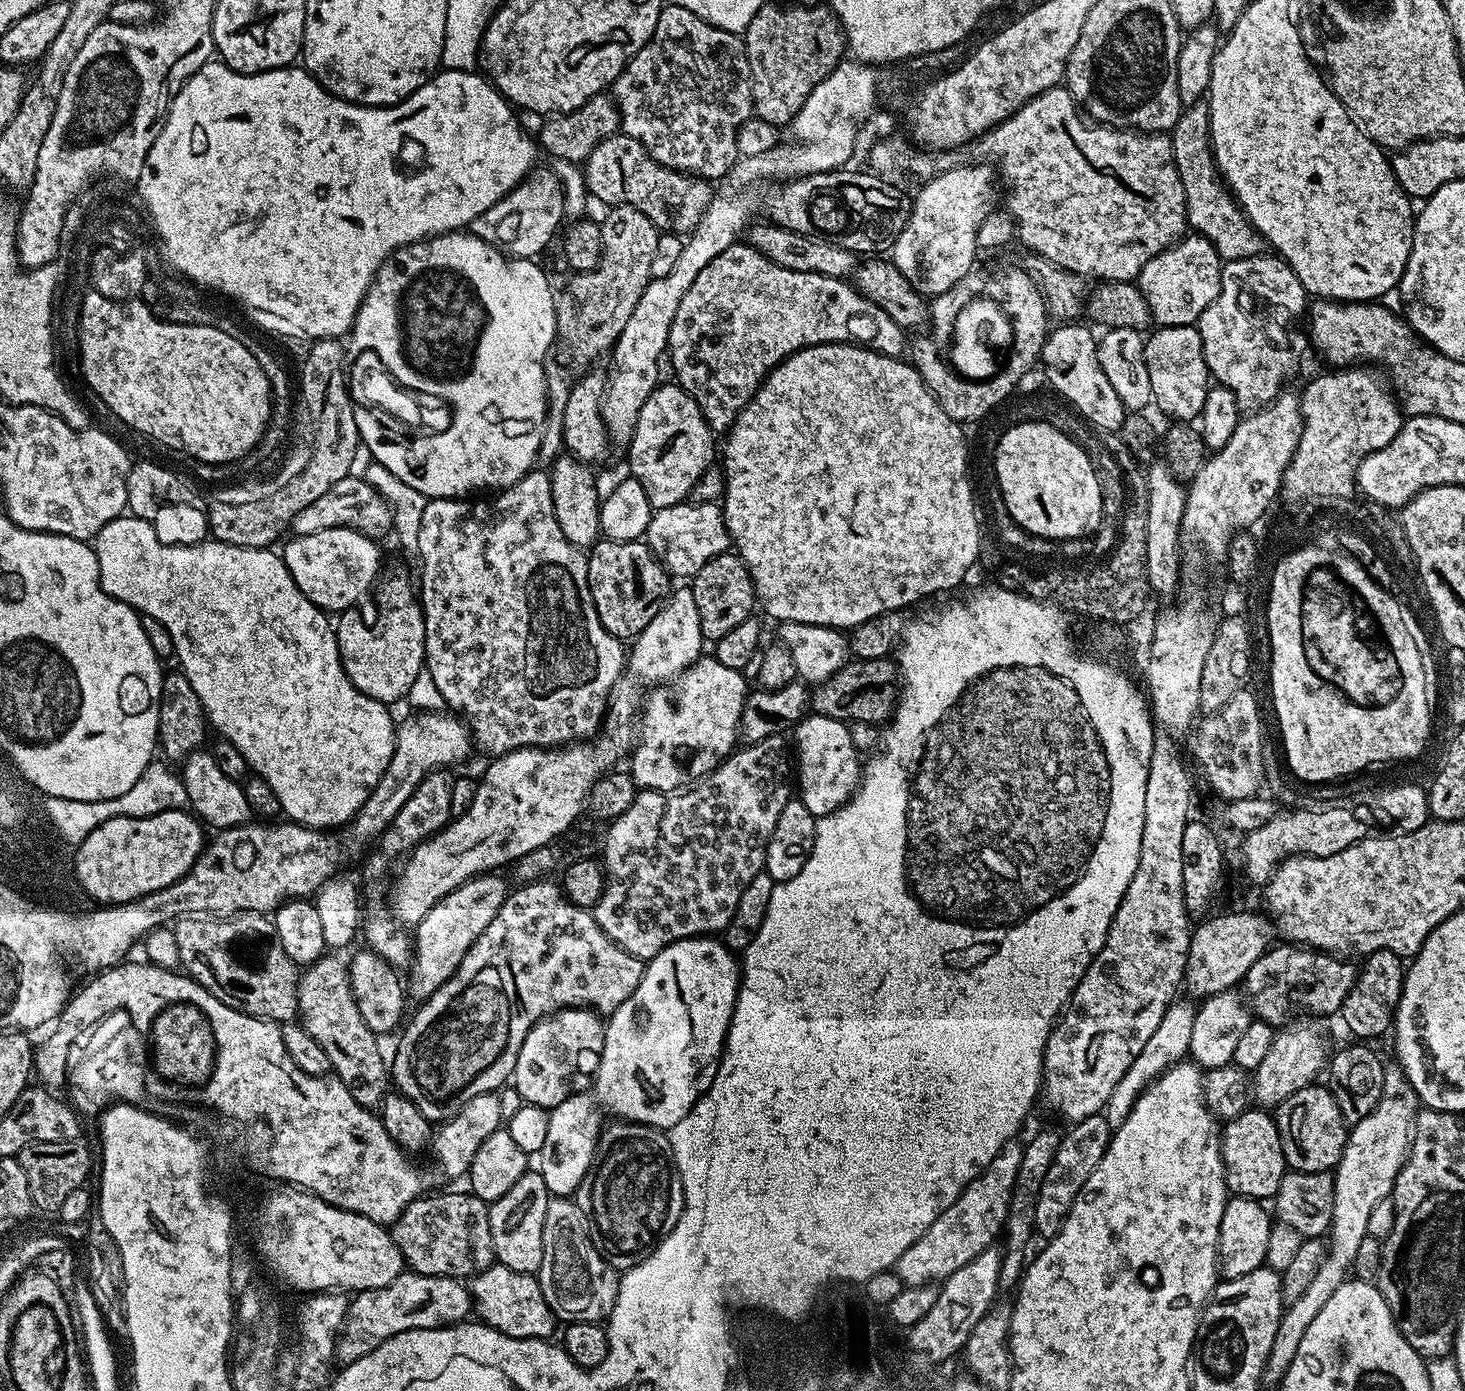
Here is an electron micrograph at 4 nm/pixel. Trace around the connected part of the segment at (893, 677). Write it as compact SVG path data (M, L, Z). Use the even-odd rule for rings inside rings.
M849 659L836 673L815 685L810 692L810 708L815 715L851 722L870 722L883 725L896 711L898 699L898 665L895 659Z

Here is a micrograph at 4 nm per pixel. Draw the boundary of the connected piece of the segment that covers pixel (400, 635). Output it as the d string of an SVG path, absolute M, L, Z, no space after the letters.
M403 567L400 568L394 569L393 572L385 571L375 585L374 596L376 592L376 604L380 607L380 613L377 614L376 621L372 625L368 625L356 613L356 610L339 613L337 620L340 621L335 621L334 624L340 661L350 682L362 694L389 706L395 705L395 700L402 699L415 686L416 679L422 676L426 668L424 662L424 610L420 607L413 577L411 580L407 576L409 573Z

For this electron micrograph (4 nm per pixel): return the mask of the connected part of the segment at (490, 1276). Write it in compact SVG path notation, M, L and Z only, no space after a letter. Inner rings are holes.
M494 1262L471 1277L470 1291L475 1315L480 1315L477 1317L488 1327L510 1338L543 1340L551 1337L551 1332L558 1327L556 1315L546 1306L546 1298L542 1298L540 1281L533 1274L518 1274L518 1270Z

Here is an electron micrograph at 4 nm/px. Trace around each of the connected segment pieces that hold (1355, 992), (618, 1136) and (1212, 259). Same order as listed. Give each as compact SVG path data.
M1389 948L1377 952L1367 953L1363 957L1364 965L1359 965L1354 986L1350 986L1350 994L1342 1002L1338 1013L1339 1019L1344 1019L1344 1024L1353 1032L1355 1039L1360 1042L1372 1042L1375 1036L1380 1036L1384 1031L1393 1027L1396 1018L1396 1007L1402 994L1405 961L1394 954Z
M631 1122L608 1123L603 1125L596 1152L574 1193L574 1199L588 1219L588 1233L596 1249L611 1268L627 1270L641 1264L664 1236L674 1230L684 1209L684 1191L680 1175L672 1163L672 1141L661 1129Z
M1195 234L1185 235L1176 241L1172 247L1165 252L1158 253L1146 266L1142 266L1138 277L1138 287L1140 293L1144 295L1146 306L1150 306L1150 314L1157 325L1165 328L1174 326L1186 326L1187 324L1195 325L1199 321L1202 310L1214 302L1220 289L1220 270L1222 261L1220 255L1214 250L1214 246L1204 236Z

